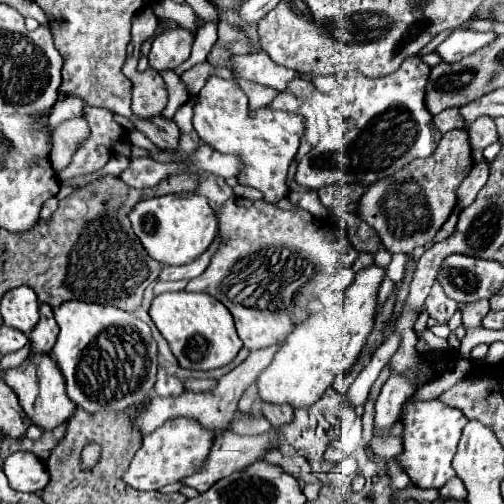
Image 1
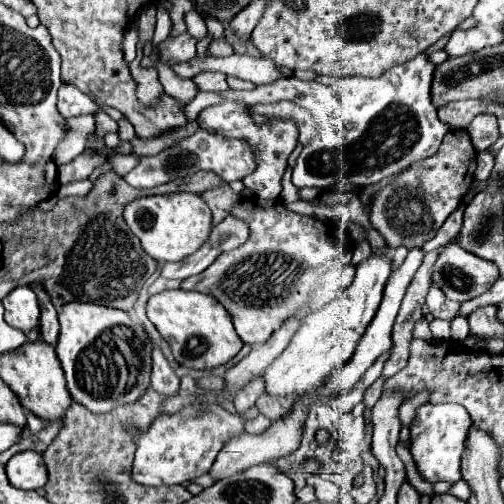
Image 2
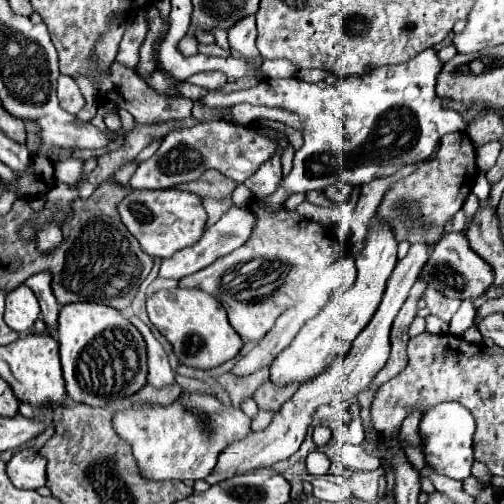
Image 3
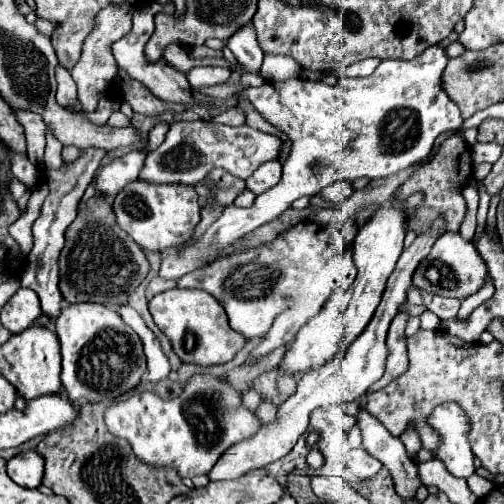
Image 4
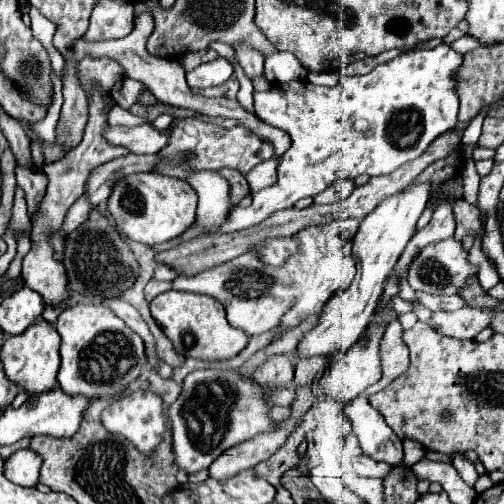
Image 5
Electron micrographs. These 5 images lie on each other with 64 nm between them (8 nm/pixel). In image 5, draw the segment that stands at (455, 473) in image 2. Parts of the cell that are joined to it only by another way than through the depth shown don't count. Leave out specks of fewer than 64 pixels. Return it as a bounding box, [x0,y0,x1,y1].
[452,454,478,486]

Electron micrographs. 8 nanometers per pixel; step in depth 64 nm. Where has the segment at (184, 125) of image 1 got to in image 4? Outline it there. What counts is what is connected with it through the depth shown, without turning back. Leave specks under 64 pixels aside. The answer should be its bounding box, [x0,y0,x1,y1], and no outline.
[158,45,462,280]

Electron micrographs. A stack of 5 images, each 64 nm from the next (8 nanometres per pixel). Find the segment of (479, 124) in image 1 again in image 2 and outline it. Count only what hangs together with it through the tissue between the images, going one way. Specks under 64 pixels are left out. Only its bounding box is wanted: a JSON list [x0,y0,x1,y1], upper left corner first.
[466,114,500,152]

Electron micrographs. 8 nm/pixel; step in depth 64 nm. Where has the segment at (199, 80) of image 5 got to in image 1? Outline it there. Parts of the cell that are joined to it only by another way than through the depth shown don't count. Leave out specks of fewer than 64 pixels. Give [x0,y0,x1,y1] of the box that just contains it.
[192,76,304,202]

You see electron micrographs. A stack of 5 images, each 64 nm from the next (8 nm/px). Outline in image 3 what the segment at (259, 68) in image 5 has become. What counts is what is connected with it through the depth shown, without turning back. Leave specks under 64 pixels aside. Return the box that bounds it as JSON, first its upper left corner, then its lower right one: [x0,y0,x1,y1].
[228,16,262,64]

